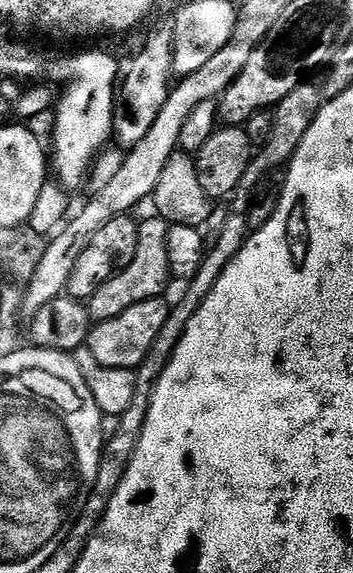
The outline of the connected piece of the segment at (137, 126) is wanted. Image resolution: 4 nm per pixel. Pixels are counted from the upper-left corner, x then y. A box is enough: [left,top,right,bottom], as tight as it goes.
[113,27,173,150]

